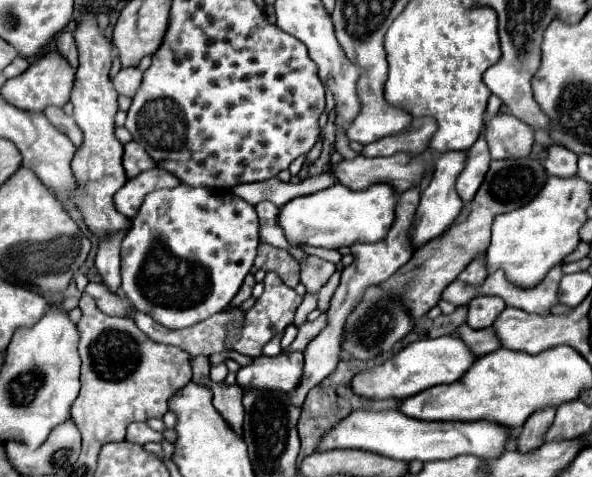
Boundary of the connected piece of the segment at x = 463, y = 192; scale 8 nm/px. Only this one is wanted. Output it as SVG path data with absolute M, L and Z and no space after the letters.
M483 134L479 136L479 140L473 144L473 148L469 148L467 152L467 162L465 162L465 168L463 172L459 174L457 178L457 194L461 196L463 202L471 202L477 188L481 186L485 174L487 174L487 168L491 164L491 156L489 156L489 148L487 148L487 142L483 138Z

